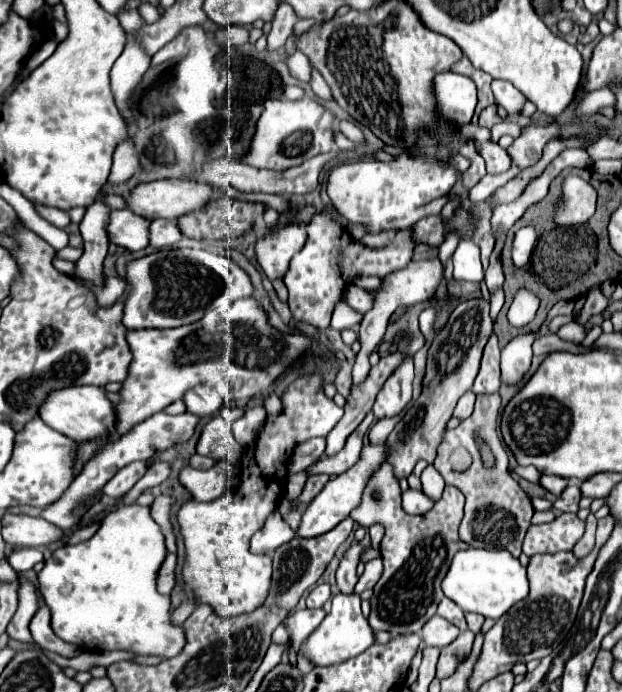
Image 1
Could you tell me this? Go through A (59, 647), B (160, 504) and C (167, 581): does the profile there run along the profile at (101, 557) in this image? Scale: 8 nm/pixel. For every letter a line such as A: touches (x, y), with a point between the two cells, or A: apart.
A: touches (55, 633)
B: touches (159, 529)
C: touches (156, 577)

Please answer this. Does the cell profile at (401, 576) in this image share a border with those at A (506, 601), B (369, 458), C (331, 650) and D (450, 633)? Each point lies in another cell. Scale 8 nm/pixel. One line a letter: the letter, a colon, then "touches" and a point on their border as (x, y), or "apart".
A: touches (447, 570)
B: touches (365, 488)
C: touches (369, 624)
D: touches (426, 621)

